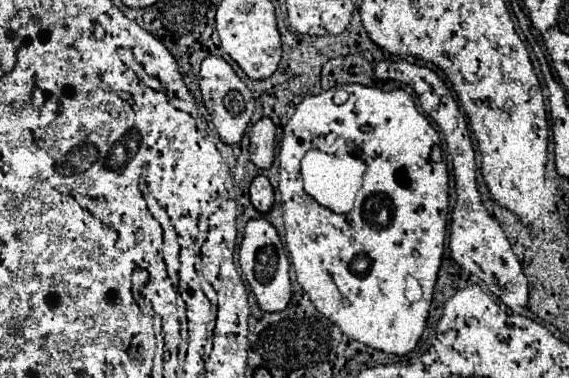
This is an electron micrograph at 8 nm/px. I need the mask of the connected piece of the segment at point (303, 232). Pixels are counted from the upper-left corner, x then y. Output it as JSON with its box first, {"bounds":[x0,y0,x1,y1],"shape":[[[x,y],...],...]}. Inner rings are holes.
{"bounds":[278,84,450,356],"shape":[[[348,84],[343,88],[348,93],[343,89],[337,90],[334,102],[332,90],[306,96],[283,128],[278,152],[278,190],[285,226],[284,242],[290,252],[298,284],[328,320],[338,324],[344,334],[370,348],[402,356],[416,346],[424,330],[436,274],[440,260],[444,258],[450,214],[449,172],[446,164],[434,164],[428,154],[430,148],[441,143],[442,139],[428,119],[418,112],[413,96],[404,90],[384,92],[362,84]],[[312,148],[320,148],[330,154],[342,153],[348,148],[368,164],[364,184],[358,190],[360,198],[354,200],[354,210],[348,218],[342,218],[340,222],[339,215],[320,206],[303,190],[300,163],[302,156]]]}

